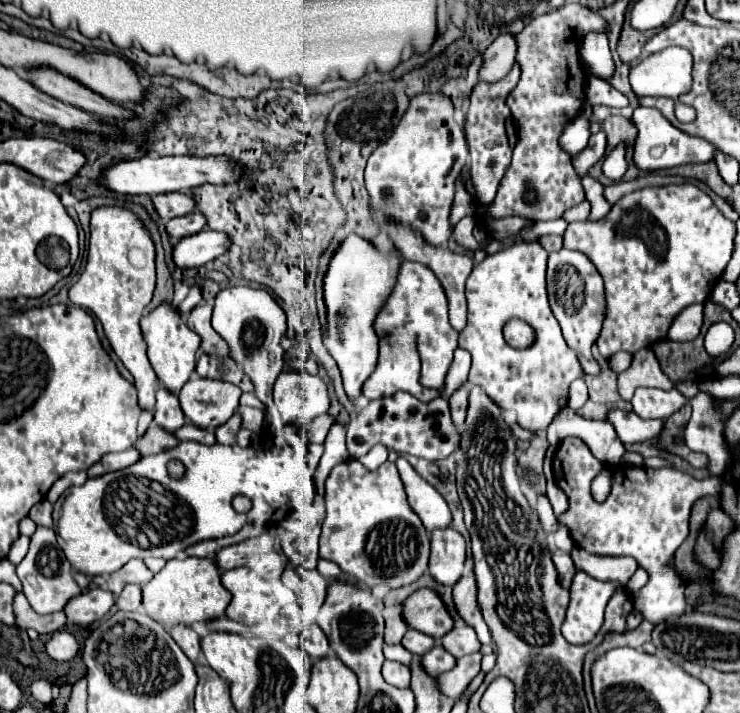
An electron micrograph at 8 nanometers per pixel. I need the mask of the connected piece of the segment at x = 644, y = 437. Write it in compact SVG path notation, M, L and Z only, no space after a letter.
M611 410L607 420L613 422L619 438L629 444L655 440L665 424L665 420L643 420L635 412L623 412L623 410Z

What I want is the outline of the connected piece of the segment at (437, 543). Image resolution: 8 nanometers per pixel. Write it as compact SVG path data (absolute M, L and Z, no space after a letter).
M453 528L435 530L431 534L431 560L429 560L431 576L445 586L453 586L461 578L463 562L465 562L465 538Z

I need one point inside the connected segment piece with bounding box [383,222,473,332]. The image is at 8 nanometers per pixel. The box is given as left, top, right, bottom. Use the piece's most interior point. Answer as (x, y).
(452, 269)

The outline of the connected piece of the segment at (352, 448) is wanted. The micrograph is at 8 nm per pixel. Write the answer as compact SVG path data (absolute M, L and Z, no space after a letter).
M397 392L395 396L369 402L347 426L346 444L351 458L365 456L375 444L383 444L397 454L411 454L429 462L449 458L459 448L461 432L455 428L449 412L449 402L435 398L431 402L415 400L409 392Z

